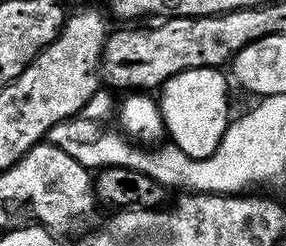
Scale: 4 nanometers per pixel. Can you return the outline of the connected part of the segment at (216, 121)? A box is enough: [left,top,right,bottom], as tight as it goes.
[158,74,230,160]

